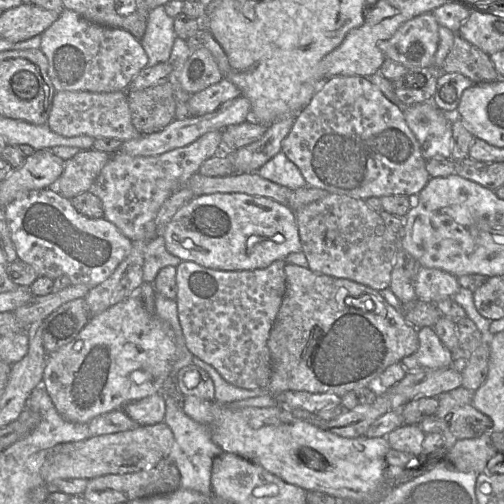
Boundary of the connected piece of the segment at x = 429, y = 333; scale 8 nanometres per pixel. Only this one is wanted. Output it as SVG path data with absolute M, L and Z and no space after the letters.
M432 327L417 328L419 347L415 353L402 359L407 371L440 369L451 366L452 352L441 342Z

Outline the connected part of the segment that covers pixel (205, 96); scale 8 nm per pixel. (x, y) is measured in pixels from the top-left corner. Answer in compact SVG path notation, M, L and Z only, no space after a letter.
M223 78L190 96L187 103L190 117L212 113L240 95L241 91L232 82Z

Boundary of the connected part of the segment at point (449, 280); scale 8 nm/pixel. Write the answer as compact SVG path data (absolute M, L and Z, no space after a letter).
M420 267L415 281L417 299L436 303L452 298L460 289L457 277L437 268Z

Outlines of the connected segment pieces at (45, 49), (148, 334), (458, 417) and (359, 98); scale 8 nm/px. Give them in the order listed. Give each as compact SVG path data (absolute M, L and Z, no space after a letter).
M64 9L41 35L39 49L48 62L48 76L55 92L85 91L109 93L125 91L134 77L147 66L148 58L140 43L129 32L95 24L74 11Z
M135 294L92 316L71 342L48 353L41 384L59 413L77 423L161 392L179 359L169 326L150 313Z
M462 386L441 393L434 415L442 422L442 437L446 452L458 440L481 436L492 425L491 419L473 406L473 394Z
M339 75L324 82L310 103L295 116L290 133L282 142L281 152L298 167L309 186L354 199L384 196L415 198L430 180L426 159L405 121L403 111L366 77Z

